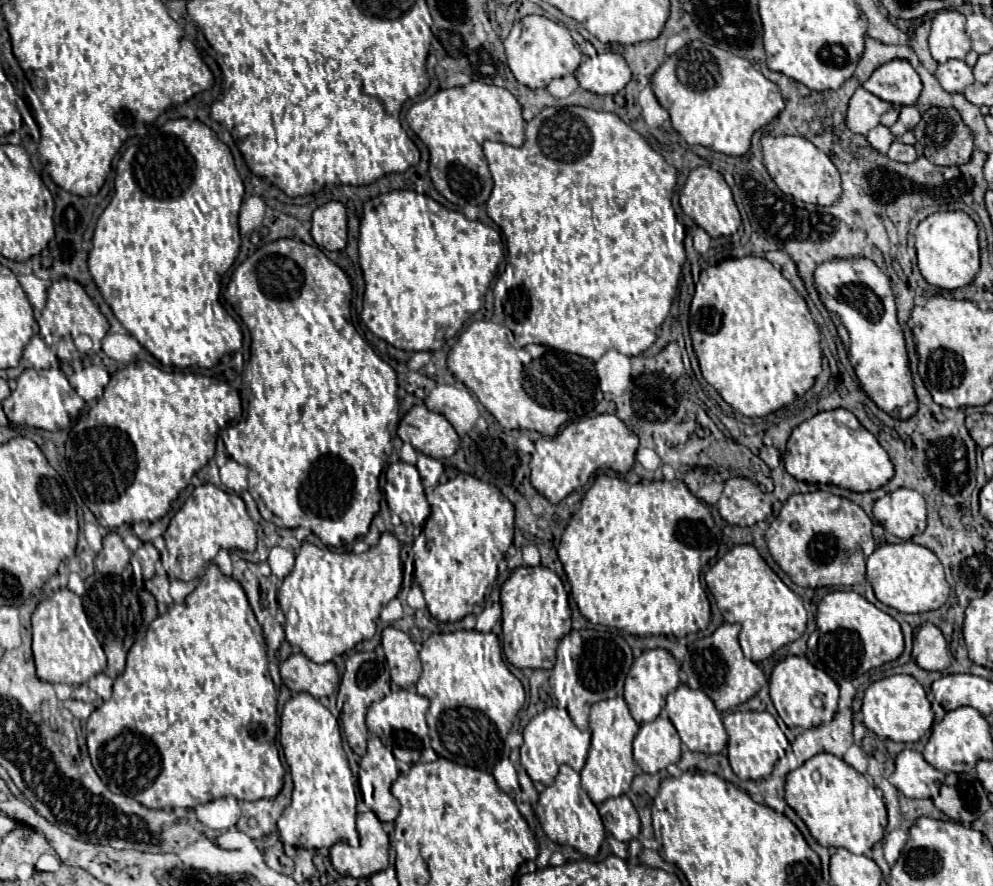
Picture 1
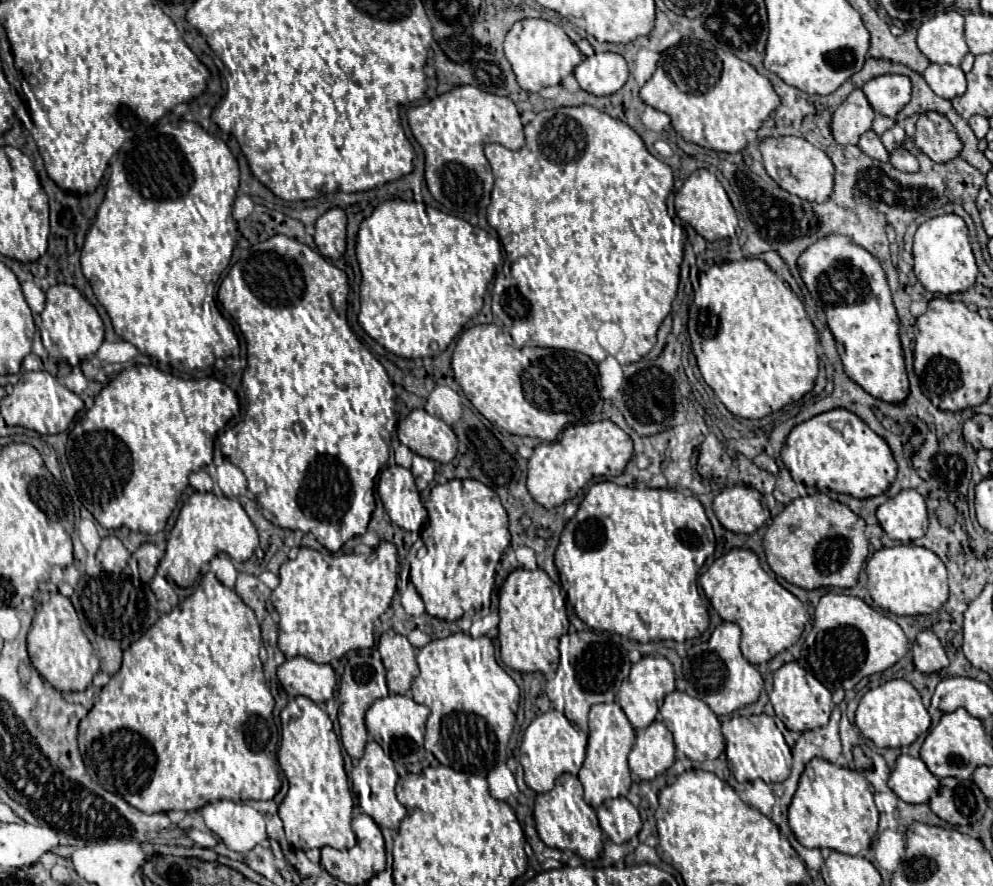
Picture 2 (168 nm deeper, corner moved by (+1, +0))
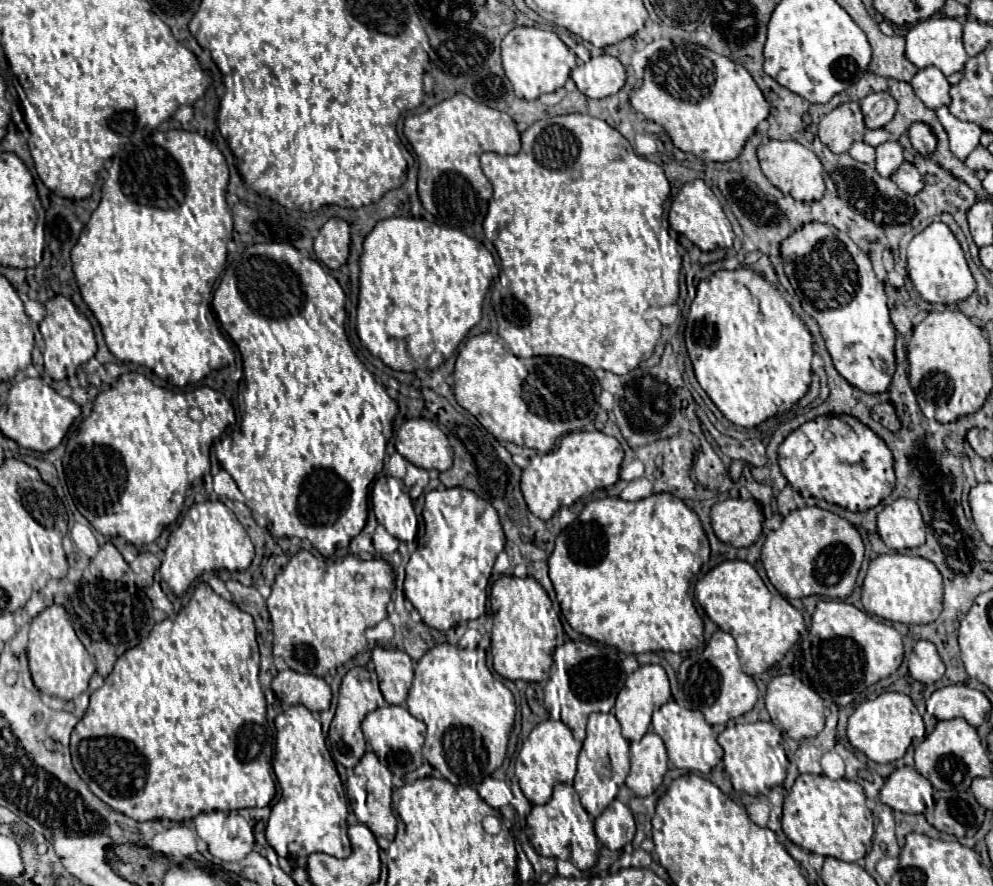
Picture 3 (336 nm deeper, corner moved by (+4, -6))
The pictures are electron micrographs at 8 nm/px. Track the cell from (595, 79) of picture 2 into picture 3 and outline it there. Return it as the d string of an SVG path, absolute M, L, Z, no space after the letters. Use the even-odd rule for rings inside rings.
M602 54L590 58L584 64L578 64L572 70L572 80L588 98L606 98L616 94L624 86L626 72L618 58Z

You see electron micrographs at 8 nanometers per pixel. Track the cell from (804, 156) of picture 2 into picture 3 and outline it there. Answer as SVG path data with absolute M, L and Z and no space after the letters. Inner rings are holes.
M766 140L758 146L758 160L764 176L784 194L790 194L798 202L814 202L820 200L826 192L824 178L822 178L822 162L814 152L804 148L802 144L788 140Z

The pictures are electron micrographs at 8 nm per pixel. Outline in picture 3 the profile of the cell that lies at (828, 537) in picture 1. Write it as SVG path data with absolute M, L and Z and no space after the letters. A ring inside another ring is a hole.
M804 506L792 510L780 524L778 530L772 530L762 546L762 564L772 586L786 598L804 598L810 594L820 594L828 598L848 598L854 590L856 576L864 558L864 542L858 530L844 518L822 510L818 506Z

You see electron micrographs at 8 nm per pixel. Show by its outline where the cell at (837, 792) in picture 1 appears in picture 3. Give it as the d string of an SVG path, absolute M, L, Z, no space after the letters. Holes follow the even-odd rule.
M802 774L794 782L792 792L786 796L782 828L784 834L806 852L856 862L864 858L872 844L874 818L858 782L846 778L830 780L824 774Z

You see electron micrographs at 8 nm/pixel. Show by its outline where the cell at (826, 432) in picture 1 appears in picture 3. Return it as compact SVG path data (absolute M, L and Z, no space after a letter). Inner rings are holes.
M818 416L796 428L778 450L778 464L786 480L804 498L824 498L850 512L878 506L894 490L890 448L854 416Z

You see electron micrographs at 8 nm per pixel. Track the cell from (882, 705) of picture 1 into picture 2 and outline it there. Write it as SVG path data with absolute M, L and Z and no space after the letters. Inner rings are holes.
M891 680L869 690L857 706L855 726L863 738L869 738L877 748L911 746L915 738L929 730L931 718L921 702L919 692L907 680Z

